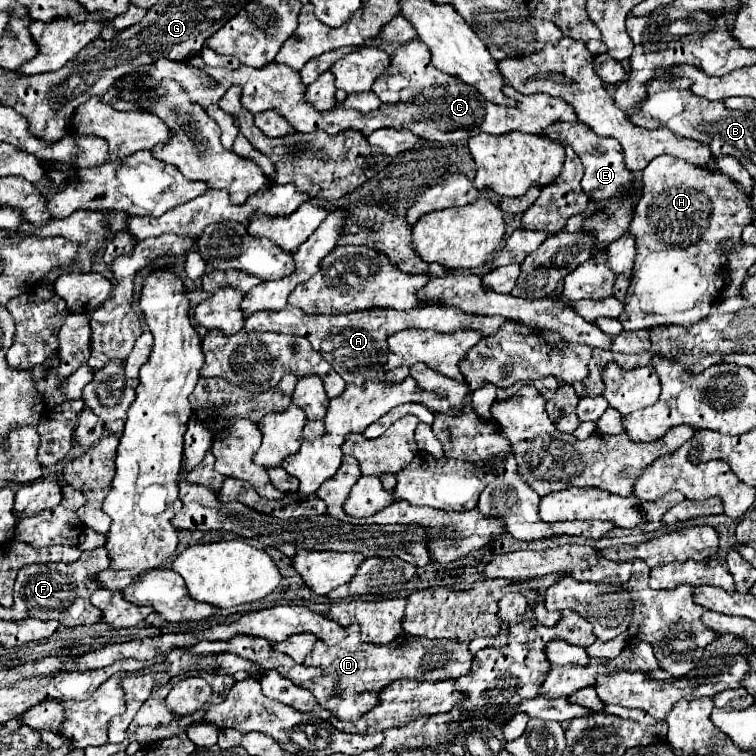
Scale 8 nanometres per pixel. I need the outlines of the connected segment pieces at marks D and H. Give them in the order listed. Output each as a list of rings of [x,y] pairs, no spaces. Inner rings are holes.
[[[358,624],[350,625],[347,631],[349,635],[337,645],[327,645],[323,641],[315,645],[313,653],[309,653],[303,665],[319,667],[323,669],[323,675],[313,681],[297,683],[297,687],[313,691],[319,705],[323,705],[323,709],[347,721],[355,721],[355,717],[367,713],[367,709],[375,705],[379,689],[383,689],[383,685],[389,685],[395,679],[417,679],[417,681],[435,683],[445,679],[457,679],[461,675],[471,673],[473,669],[475,655],[469,651],[469,641],[399,635],[395,641],[387,645],[373,645],[360,640]],[[335,689],[339,691],[339,695],[333,695]]]
[[[669,155],[655,157],[641,171],[641,183],[641,197],[627,229],[627,233],[635,237],[637,255],[619,323],[627,331],[665,325],[695,325],[709,315],[715,299],[723,291],[727,277],[727,253],[723,251],[723,243],[739,243],[743,227],[751,223],[751,207],[747,205],[747,195],[737,189],[729,177],[705,167],[691,167],[691,163]]]

